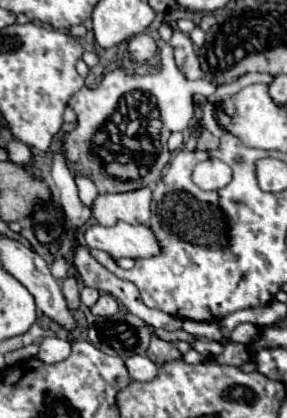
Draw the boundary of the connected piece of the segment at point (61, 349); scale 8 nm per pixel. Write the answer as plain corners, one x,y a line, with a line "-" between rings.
48,337
46,341
40,343
38,359
44,363
58,363
70,355
70,349
72,349
70,341
60,339
60,337

